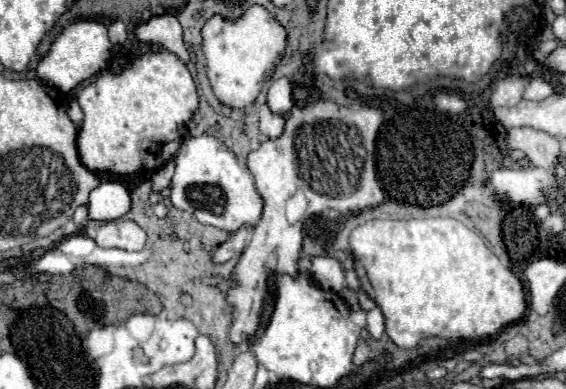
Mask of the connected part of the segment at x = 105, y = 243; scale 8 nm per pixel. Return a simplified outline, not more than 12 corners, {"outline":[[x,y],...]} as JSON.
{"outline":[[128,219],[102,223],[96,243],[142,251],[146,231]]}

